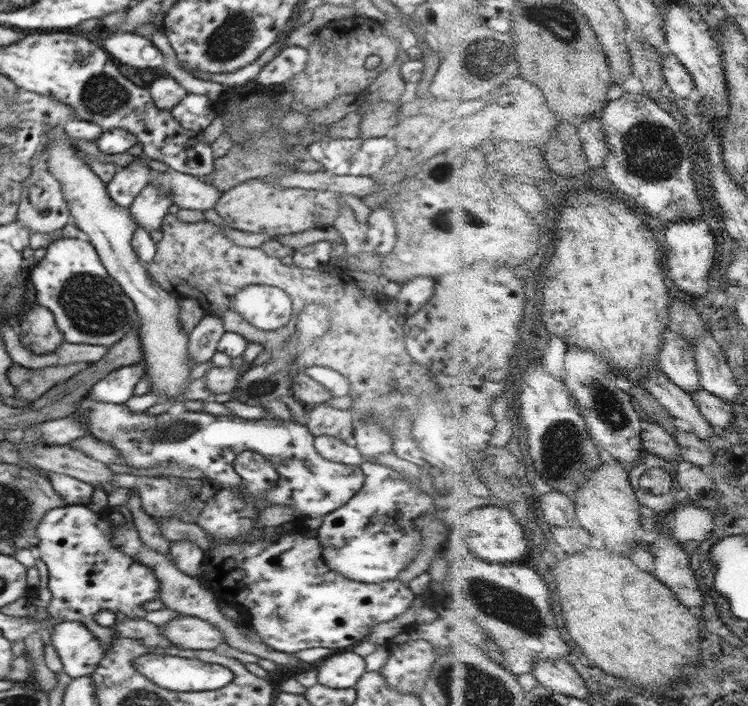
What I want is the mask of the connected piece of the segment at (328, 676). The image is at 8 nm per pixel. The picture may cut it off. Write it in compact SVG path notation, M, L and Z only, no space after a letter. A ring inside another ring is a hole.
M354 652L330 655L317 669L318 683L327 688L353 688L366 673L364 660Z

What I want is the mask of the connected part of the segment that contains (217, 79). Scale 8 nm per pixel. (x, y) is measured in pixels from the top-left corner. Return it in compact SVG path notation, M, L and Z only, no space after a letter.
M279 39L278 43L274 43L271 47L268 47L254 62L236 72L212 74L198 69L195 77L211 81L217 86L230 86L231 88L235 88L237 86L246 85L250 83L251 80L254 80L260 72L260 69L281 51L280 48L284 48L284 42L284 39Z

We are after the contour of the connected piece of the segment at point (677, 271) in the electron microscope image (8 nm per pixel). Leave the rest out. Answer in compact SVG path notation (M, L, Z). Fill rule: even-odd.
M705 219L678 222L666 228L666 237L668 244L666 263L677 288L687 297L692 296L692 299L708 297L711 291L712 270L716 266L718 256L718 238L712 232L710 224Z

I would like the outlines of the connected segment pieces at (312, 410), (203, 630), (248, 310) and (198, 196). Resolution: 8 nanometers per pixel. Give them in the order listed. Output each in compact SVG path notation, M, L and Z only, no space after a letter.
M320 403L307 407L307 421L304 425L315 437L326 435L353 443L354 422L352 411Z
M182 615L158 627L160 633L173 646L187 650L217 650L226 638L210 622Z
M249 285L234 298L234 311L257 329L282 329L292 323L292 299L284 290L266 285Z
M174 170L153 172L149 184L166 189L173 195L174 205L189 210L210 210L220 201L223 193L214 186L207 184L202 178Z

